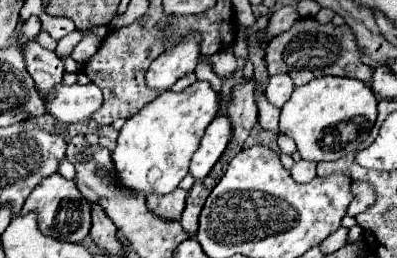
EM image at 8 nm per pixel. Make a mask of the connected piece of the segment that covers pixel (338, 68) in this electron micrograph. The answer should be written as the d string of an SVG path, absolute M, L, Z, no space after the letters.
M304 17L298 19L288 31L276 35L270 39L268 49L266 49L266 63L268 63L268 71L270 75L276 73L288 73L294 79L294 85L304 85L310 79L316 77L324 77L324 75L346 75L346 65L354 63L358 65L354 75L346 75L352 79L360 79L362 83L370 83L370 75L374 73L372 67L362 63L364 51L358 47L358 41L354 39L354 33L350 31L348 25L336 27L334 23L318 23L314 17Z

